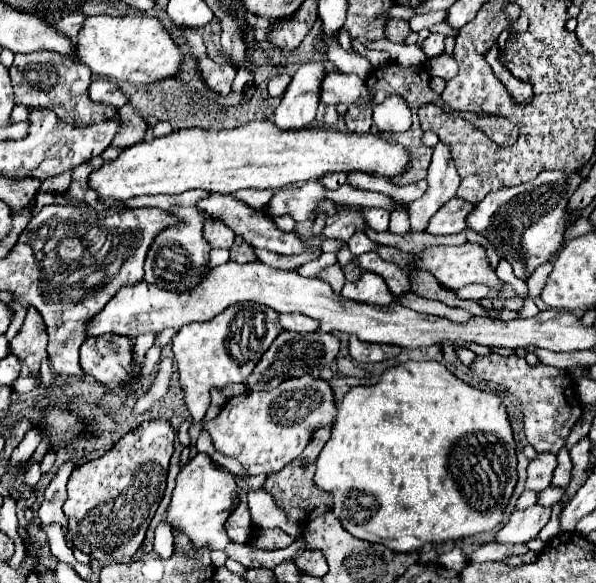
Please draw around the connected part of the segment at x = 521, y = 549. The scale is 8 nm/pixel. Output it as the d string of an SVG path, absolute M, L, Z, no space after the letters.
M485 543L479 549L475 549L469 555L469 561L473 563L485 563L485 561L501 561L501 557L509 555L523 555L527 553L527 545L509 545L509 543Z

